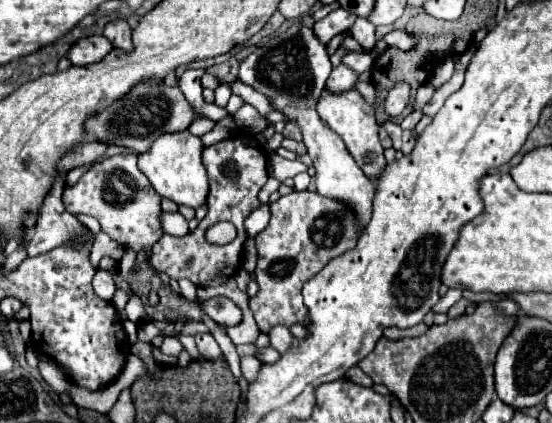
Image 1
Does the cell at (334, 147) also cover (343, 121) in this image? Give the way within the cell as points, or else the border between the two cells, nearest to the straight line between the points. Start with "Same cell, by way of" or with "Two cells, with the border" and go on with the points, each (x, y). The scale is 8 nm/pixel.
Two cells, with the border (315, 109), (318, 111), (321, 119), (342, 138), (348, 152), (356, 161), (356, 164), (364, 171), (364, 174), (375, 183)

